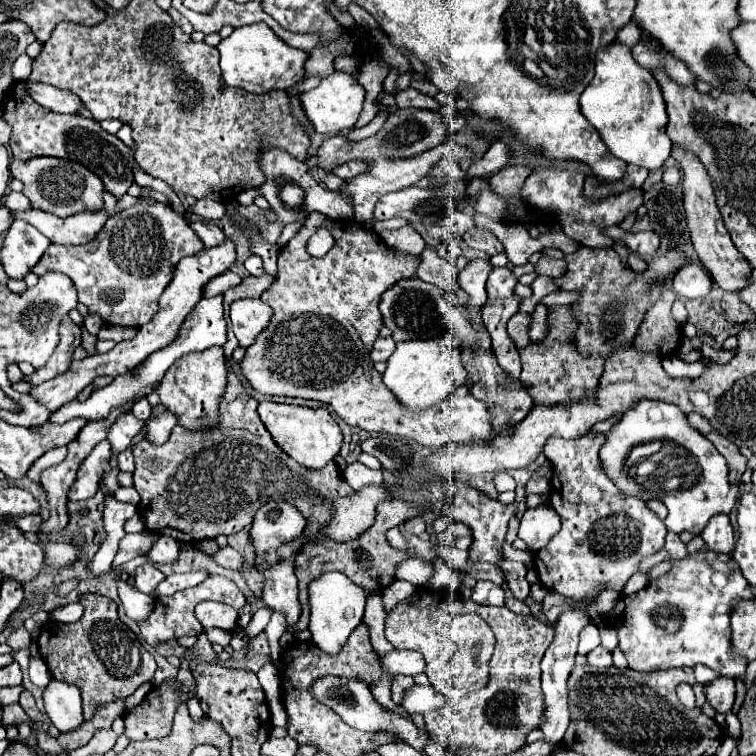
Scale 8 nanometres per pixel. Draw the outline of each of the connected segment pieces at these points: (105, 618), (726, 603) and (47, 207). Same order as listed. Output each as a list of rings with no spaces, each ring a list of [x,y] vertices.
[[[88,592],[88,594],[80,596],[80,602],[84,604],[86,610],[78,622],[74,622],[74,624],[60,624],[54,620],[44,622],[40,636],[38,636],[38,650],[46,662],[52,678],[80,688],[82,700],[84,700],[84,720],[90,720],[102,704],[126,698],[128,694],[138,690],[142,684],[150,682],[156,672],[156,662],[154,662],[152,654],[136,642],[136,636],[120,622],[116,604],[110,598]]]
[[[700,550],[684,560],[676,560],[670,572],[644,590],[630,596],[620,596],[614,608],[608,612],[608,622],[618,632],[618,648],[626,656],[628,664],[636,672],[654,672],[668,668],[684,668],[704,664],[716,670],[720,676],[738,676],[746,672],[746,662],[738,656],[730,656],[730,614],[740,600],[754,600],[754,592],[744,580],[738,562],[732,556],[712,550]]]
[[[30,158],[30,160],[12,160],[10,172],[14,178],[18,178],[24,184],[22,194],[30,200],[34,210],[50,212],[58,218],[66,218],[78,212],[98,212],[102,208],[102,194],[104,186],[96,174],[86,170],[80,164],[74,164],[70,160],[62,158]]]

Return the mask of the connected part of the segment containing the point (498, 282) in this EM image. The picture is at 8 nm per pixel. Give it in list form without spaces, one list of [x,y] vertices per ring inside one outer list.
[[[492,268],[490,270],[490,278],[486,282],[486,292],[488,298],[498,300],[498,298],[508,298],[514,294],[514,286],[516,286],[516,278],[512,276],[510,268]]]

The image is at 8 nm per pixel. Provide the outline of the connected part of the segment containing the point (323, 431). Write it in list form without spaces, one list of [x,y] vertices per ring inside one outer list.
[[[260,402],[258,416],[266,430],[270,432],[272,440],[292,456],[298,464],[306,468],[322,468],[340,452],[342,446],[342,432],[328,410],[324,408],[302,408],[302,406],[288,406],[288,404],[276,404],[276,402]]]

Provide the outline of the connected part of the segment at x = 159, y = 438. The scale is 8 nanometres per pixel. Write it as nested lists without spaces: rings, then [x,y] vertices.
[[[162,412],[160,416],[150,418],[146,422],[146,440],[152,444],[164,444],[174,424],[176,424],[176,416],[172,412]]]

